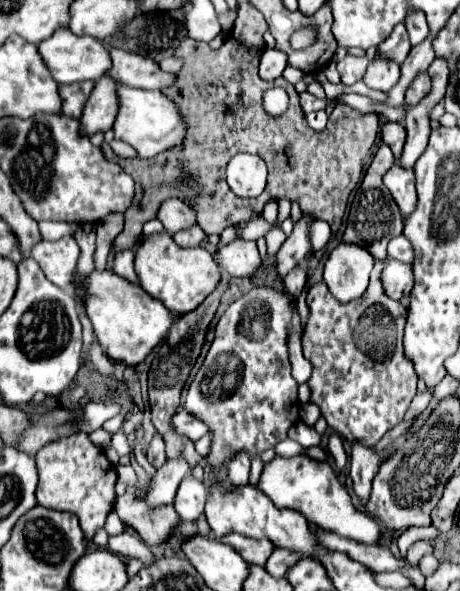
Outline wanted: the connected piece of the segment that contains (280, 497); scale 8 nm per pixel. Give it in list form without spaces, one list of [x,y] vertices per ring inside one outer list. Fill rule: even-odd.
[[[304,454],[292,458],[274,458],[270,464],[264,466],[258,488],[280,508],[292,508],[302,512],[312,524],[326,532],[336,532],[348,540],[356,540],[362,544],[380,544],[384,540],[384,530],[380,524],[364,514],[358,512],[352,504],[352,498],[344,484],[338,480],[336,472],[328,462],[312,460]]]

